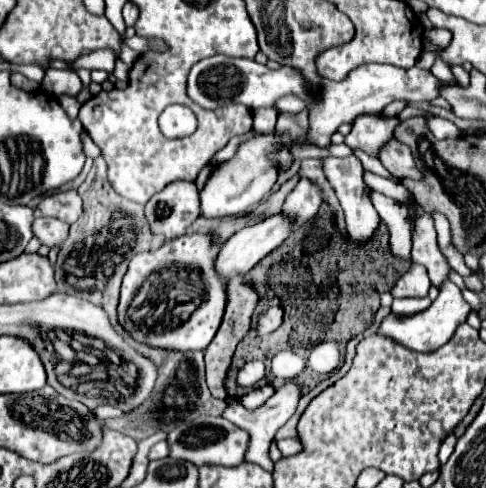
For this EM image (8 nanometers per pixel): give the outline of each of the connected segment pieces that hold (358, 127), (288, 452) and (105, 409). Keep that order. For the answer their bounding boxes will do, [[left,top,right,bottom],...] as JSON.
[[344,114,400,158],[276,438,300,456],[92,404,126,421]]

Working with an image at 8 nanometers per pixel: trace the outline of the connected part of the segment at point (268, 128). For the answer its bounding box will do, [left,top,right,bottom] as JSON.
[254,108,278,134]

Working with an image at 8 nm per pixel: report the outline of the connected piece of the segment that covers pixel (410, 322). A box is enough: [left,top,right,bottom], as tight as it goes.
[378,280,470,352]

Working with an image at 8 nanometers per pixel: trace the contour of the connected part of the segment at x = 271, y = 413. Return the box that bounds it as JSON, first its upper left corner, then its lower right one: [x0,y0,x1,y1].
[224,382,300,472]

